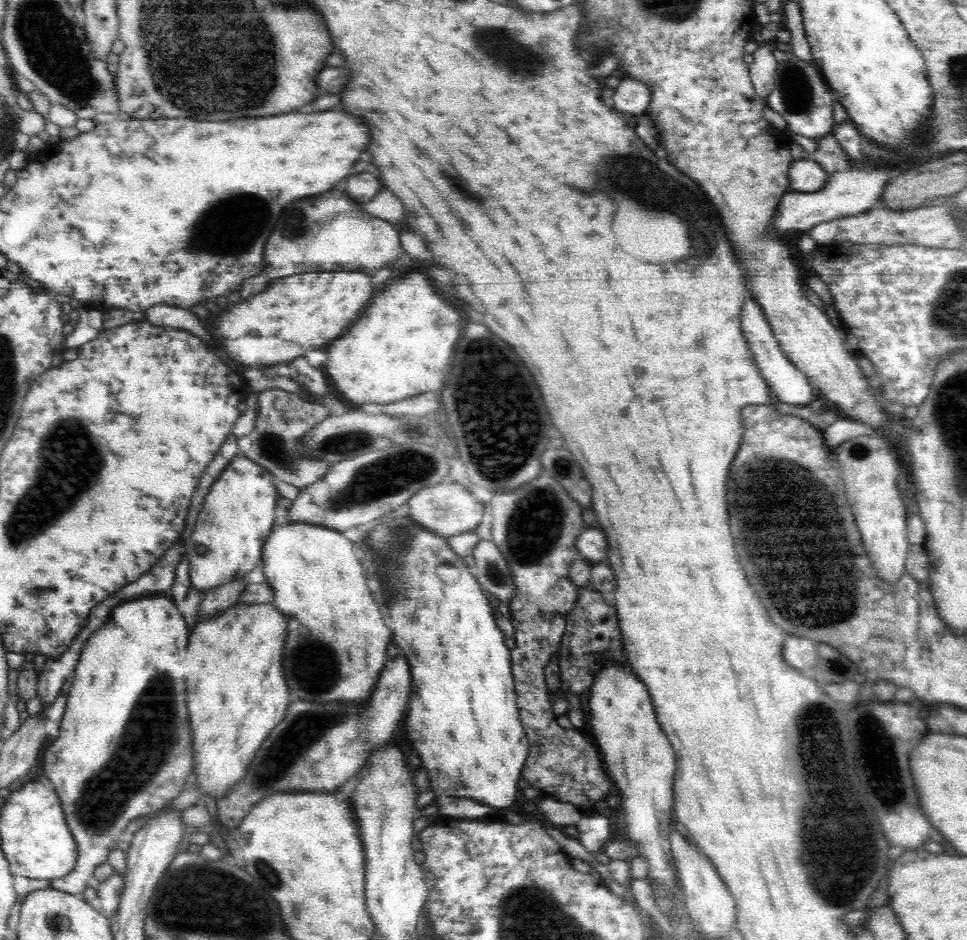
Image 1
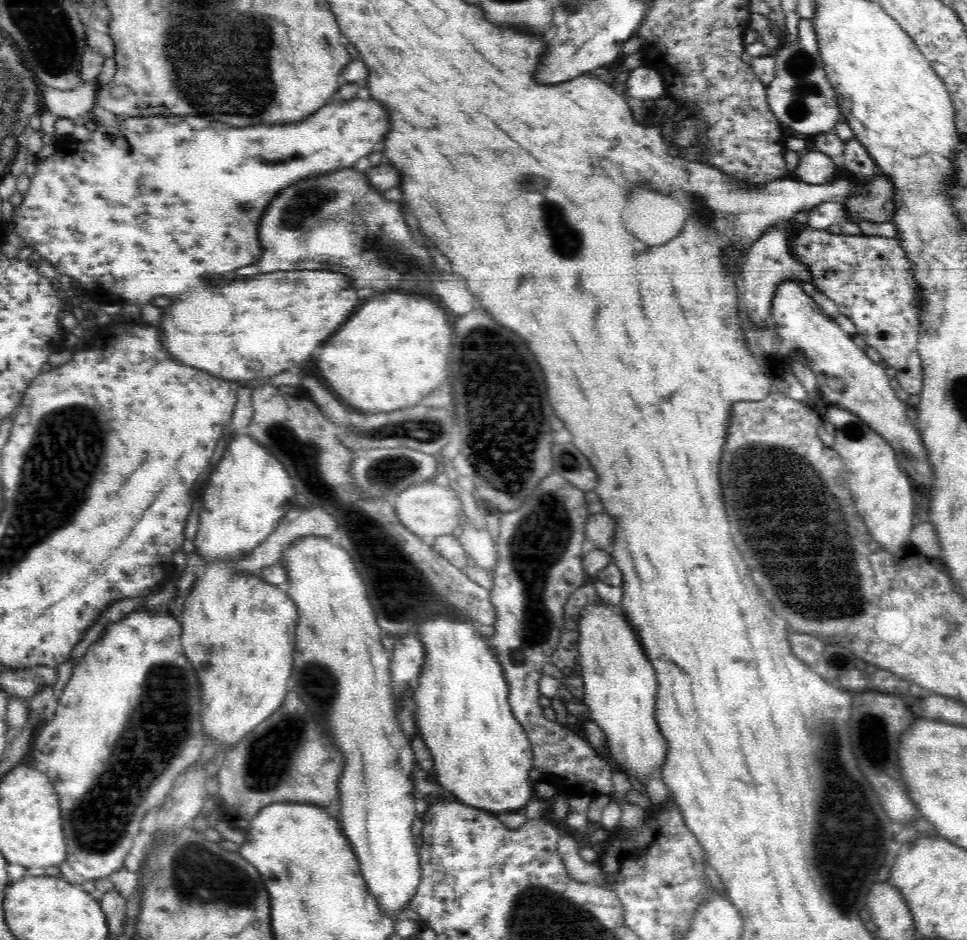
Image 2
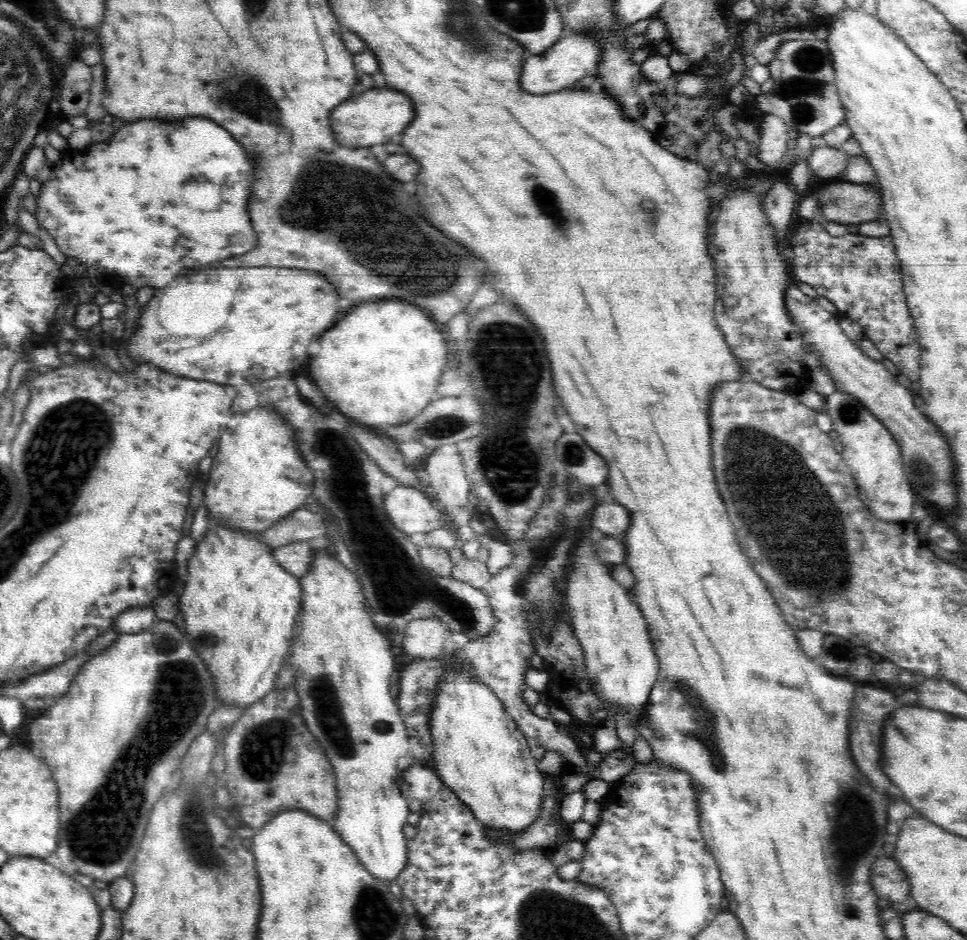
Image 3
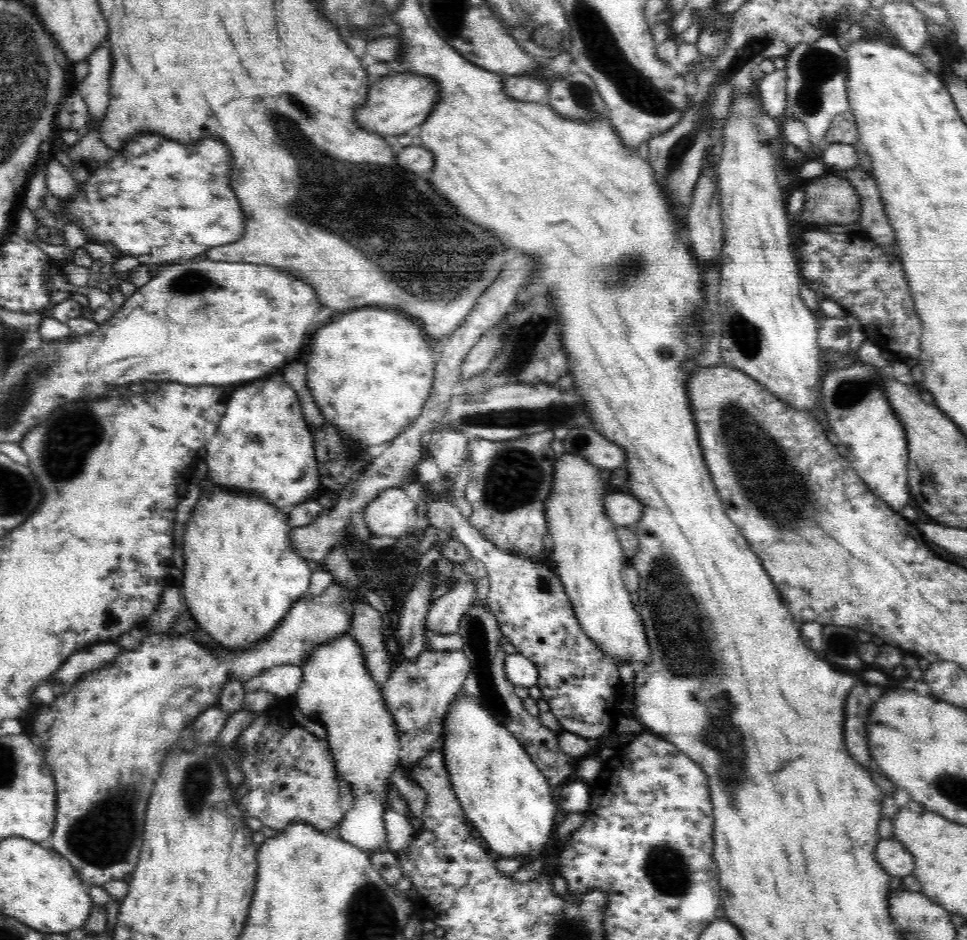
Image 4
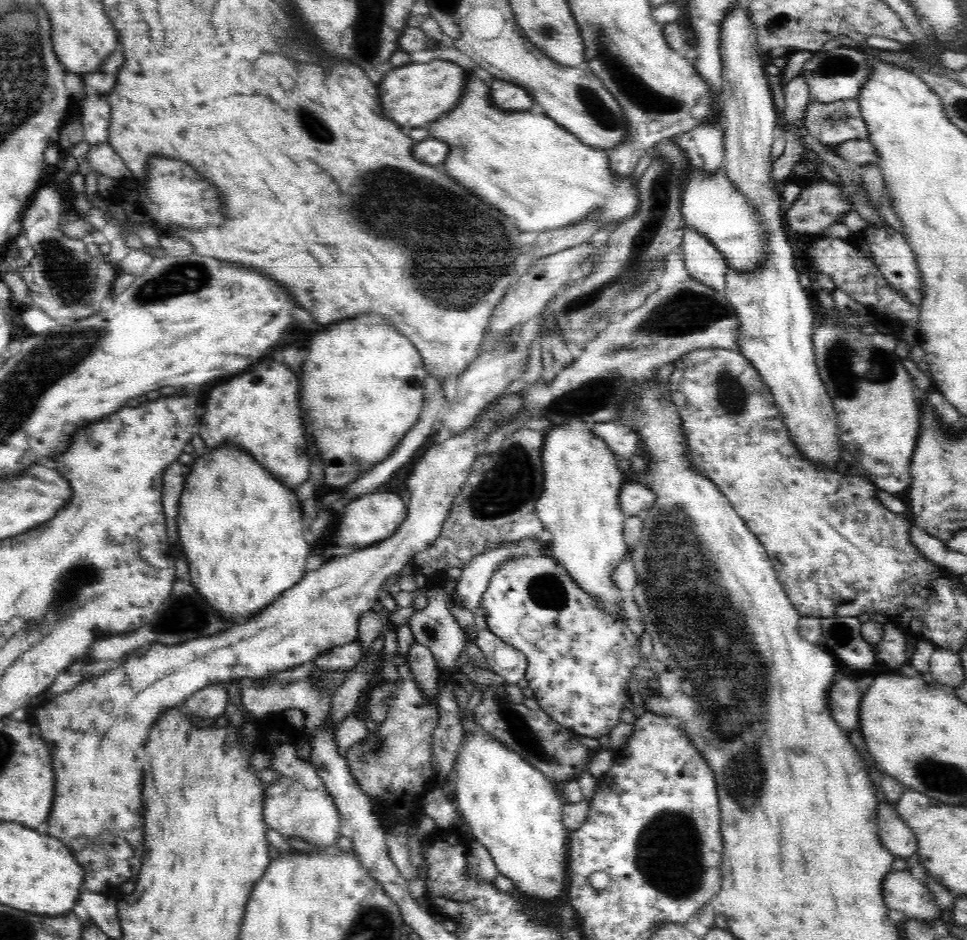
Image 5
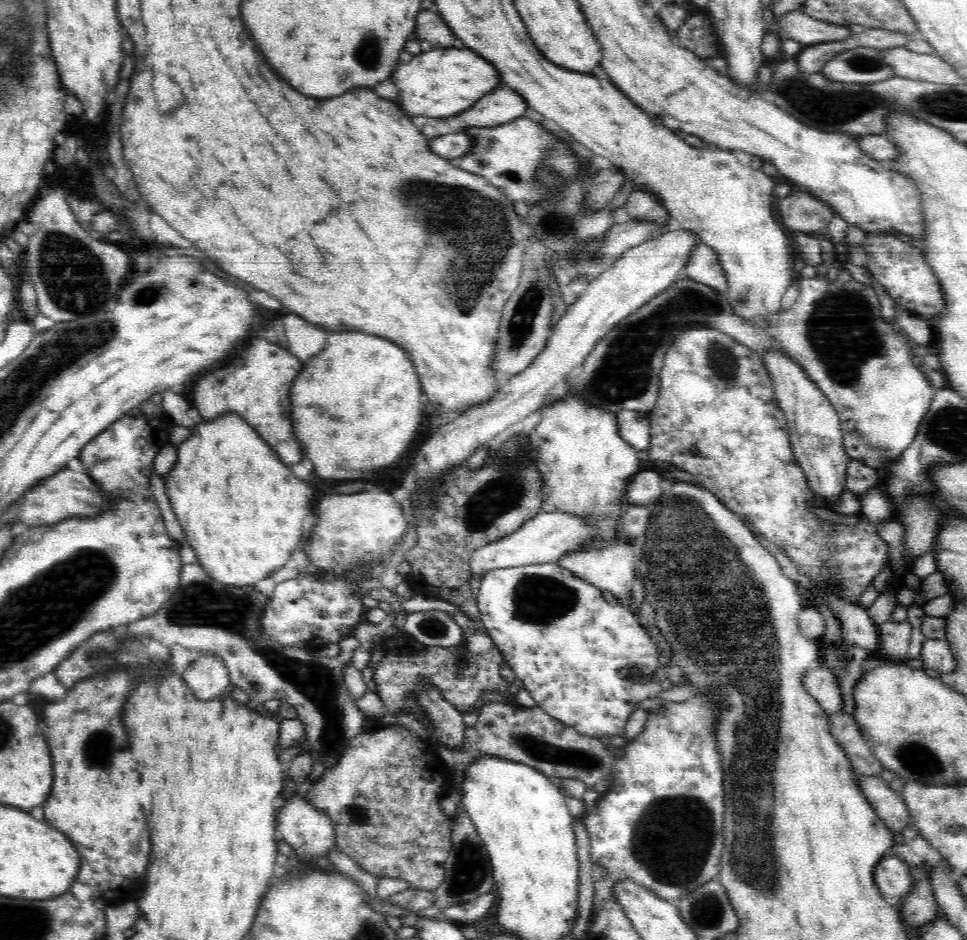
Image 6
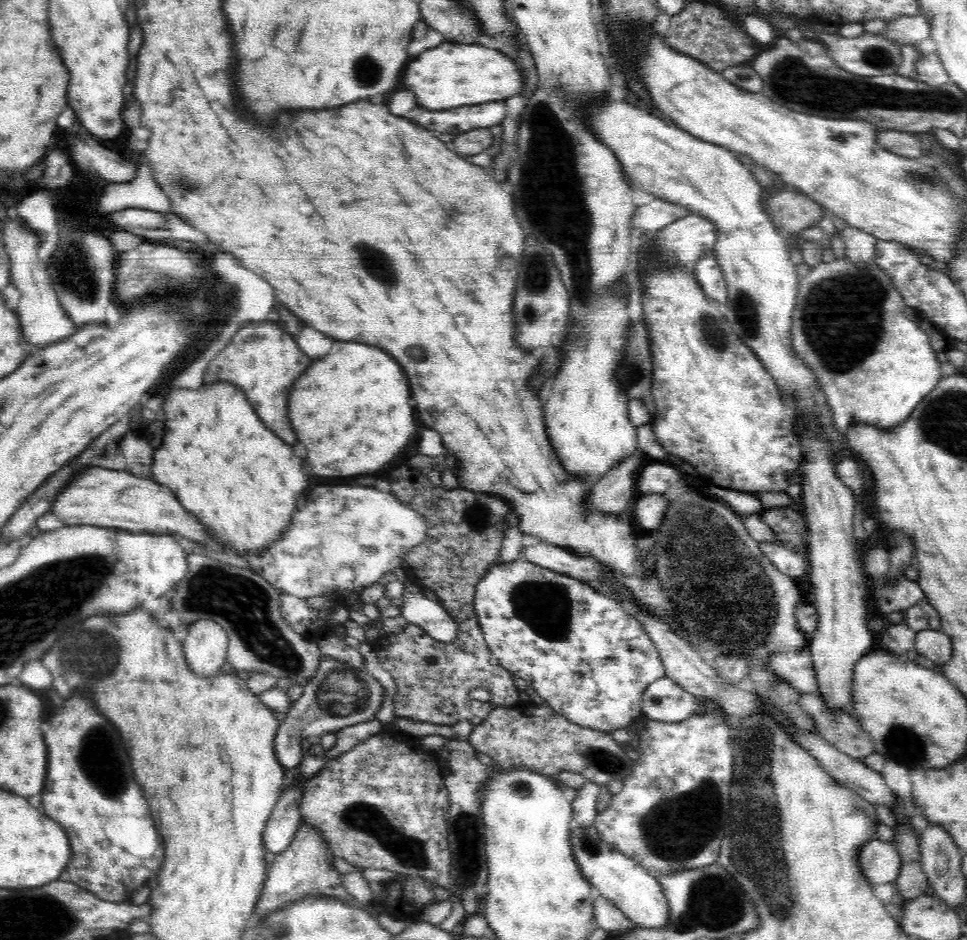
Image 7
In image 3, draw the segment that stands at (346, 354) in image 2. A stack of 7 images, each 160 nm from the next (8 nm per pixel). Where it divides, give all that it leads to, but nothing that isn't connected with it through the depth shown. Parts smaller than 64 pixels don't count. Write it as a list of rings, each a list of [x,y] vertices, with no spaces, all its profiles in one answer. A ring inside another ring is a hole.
[[[398,300],[362,304],[352,308],[332,330],[322,334],[320,354],[309,364],[311,380],[334,410],[354,424],[376,430],[380,424],[400,424],[413,419],[429,402],[440,398],[437,393],[438,380],[447,366],[446,338],[443,336],[443,326],[418,306]]]

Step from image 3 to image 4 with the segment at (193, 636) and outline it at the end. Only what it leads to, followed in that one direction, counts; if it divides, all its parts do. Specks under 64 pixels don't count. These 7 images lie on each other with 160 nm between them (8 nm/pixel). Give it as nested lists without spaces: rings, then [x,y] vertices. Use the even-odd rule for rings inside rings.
[[[212,482],[212,486],[208,492],[204,492],[206,496],[202,496],[204,500],[197,502],[198,506],[194,508],[191,519],[187,522],[185,535],[183,536],[183,558],[185,568],[183,570],[183,582],[180,584],[180,594],[182,602],[189,608],[191,617],[195,620],[198,630],[204,630],[212,636],[211,640],[216,645],[227,650],[246,650],[250,646],[256,646],[258,642],[262,642],[264,638],[268,638],[274,628],[284,620],[284,616],[290,612],[290,608],[294,606],[294,602],[301,598],[310,586],[310,568],[314,567],[308,560],[304,560],[292,547],[289,541],[292,527],[287,523],[287,514],[280,508],[276,508],[273,504],[268,504],[263,498],[251,494],[251,492],[238,492],[237,490],[227,490],[220,488]]]

